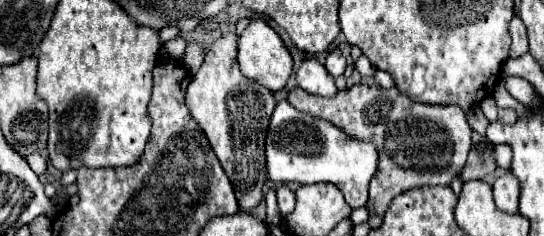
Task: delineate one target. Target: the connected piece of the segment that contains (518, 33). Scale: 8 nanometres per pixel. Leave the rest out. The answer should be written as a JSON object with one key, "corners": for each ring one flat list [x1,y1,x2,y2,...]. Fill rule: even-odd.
{"corners":[[514,16,510,22,510,34,512,34,510,58,520,58,522,54,528,52,528,32,524,28,524,22,518,16]]}

